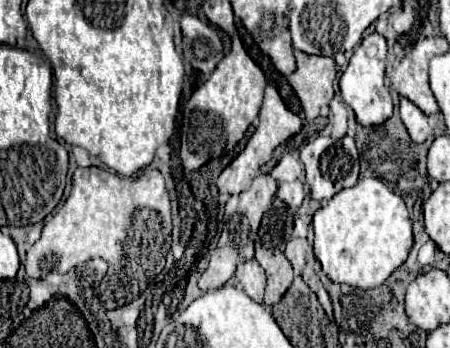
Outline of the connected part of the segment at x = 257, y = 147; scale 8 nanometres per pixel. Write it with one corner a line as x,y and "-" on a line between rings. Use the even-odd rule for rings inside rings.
273,85
265,87
265,99
263,99
263,107
259,111
259,125
255,129
255,133
251,135
251,139
247,141
245,149
221,171
219,179
217,179
217,187
220,194
235,195
235,193
243,193
245,189
249,189
251,181
259,175
259,167
265,165
271,159
271,153
277,145
281,145
283,141
287,141
289,137
297,135
303,127
303,119
299,115
295,115
293,111
289,111
285,107
285,103
281,101
277,89

